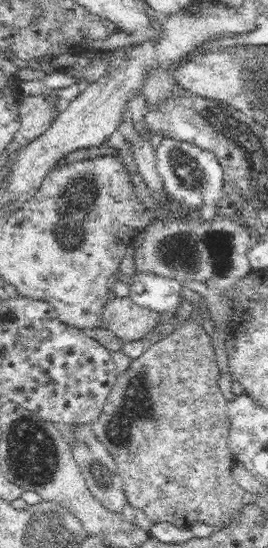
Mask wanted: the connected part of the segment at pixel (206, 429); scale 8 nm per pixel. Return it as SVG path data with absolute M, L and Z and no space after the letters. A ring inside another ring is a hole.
M189 316L187 318L187 326L183 326L183 323L181 323L170 335L167 335L154 344L147 344L142 355L136 359L131 359L131 366L123 374L118 374L117 382L115 382L115 386L111 389L105 401L105 406L103 406L98 420L93 424L97 439L107 447L107 450L117 463L118 473L124 485L127 502L139 509L142 515L147 515L153 523L171 522L175 526L191 527L195 522L200 522L218 529L224 527L234 519L235 514L239 513L246 503L245 496L247 495L245 494L245 490L231 476L230 468L236 460L231 449L228 447L229 419L226 413L228 401L223 397L217 385L219 368L217 367L217 361L215 361L215 349L211 345L211 339L205 328L203 328L203 322ZM191 322L201 324L201 328L191 328L189 326Z

